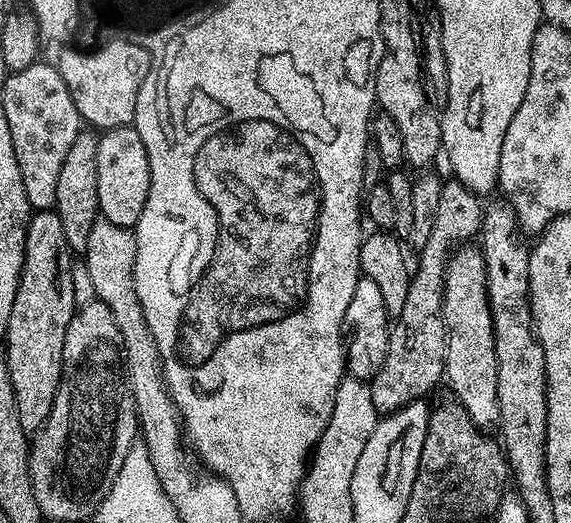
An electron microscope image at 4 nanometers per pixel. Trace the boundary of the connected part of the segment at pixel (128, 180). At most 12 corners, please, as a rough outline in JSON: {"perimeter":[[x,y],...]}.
{"perimeter":[[133,125],[99,135],[99,214],[134,229],[149,197],[145,141]]}

